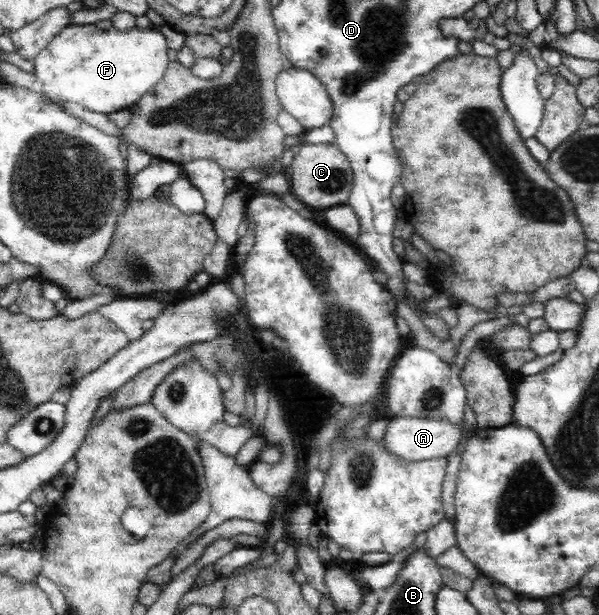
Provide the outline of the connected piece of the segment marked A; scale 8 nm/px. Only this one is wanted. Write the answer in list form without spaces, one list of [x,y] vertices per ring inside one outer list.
[[[392,417],[387,423],[383,435],[383,445],[399,459],[409,462],[431,460],[446,457],[449,453],[456,451],[457,443],[461,438],[459,426],[443,418],[421,418],[421,417]]]

